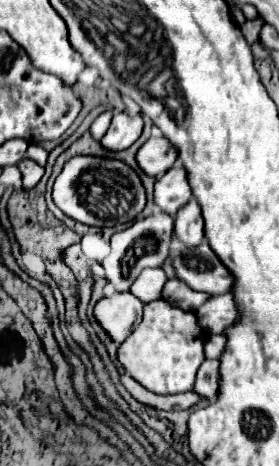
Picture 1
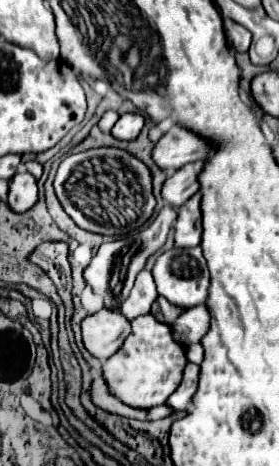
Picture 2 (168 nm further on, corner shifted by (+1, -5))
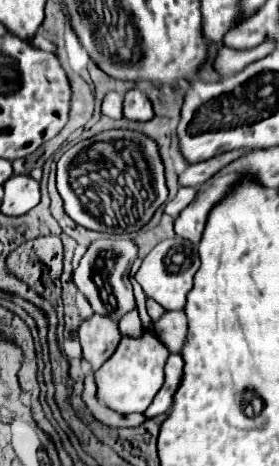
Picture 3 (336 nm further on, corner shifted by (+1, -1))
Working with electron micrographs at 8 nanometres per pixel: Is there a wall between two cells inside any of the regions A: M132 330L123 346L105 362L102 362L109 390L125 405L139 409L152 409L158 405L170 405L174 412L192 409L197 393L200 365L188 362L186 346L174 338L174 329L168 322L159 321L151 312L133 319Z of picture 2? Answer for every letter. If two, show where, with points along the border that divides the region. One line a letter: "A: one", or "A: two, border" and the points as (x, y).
A: two, border (187, 361), (182, 371), (182, 378), (178, 386), (166, 399), (167, 403)

